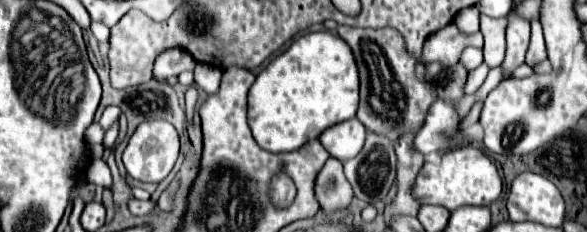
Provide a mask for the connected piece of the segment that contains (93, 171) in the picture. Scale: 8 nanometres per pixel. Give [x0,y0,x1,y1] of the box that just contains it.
[86,159,112,187]

